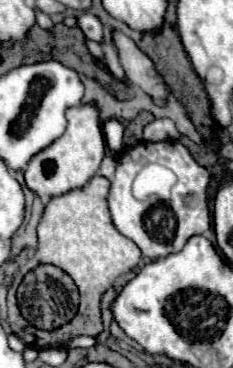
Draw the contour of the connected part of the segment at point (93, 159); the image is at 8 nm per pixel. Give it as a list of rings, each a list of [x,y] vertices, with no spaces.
[[[93,105],[71,107],[67,109],[65,133],[53,145],[43,149],[29,161],[25,169],[25,183],[41,199],[49,199],[53,195],[67,193],[71,189],[83,187],[99,171],[103,155],[105,155],[105,141],[103,141],[97,109]]]

